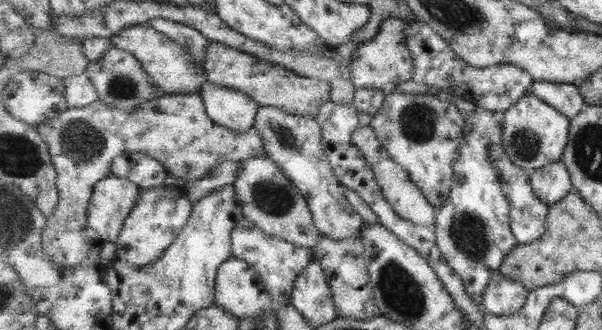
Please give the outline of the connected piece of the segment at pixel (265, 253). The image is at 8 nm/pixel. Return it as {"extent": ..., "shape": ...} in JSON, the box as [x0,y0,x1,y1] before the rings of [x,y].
{"extent":[232,219,316,305],"shape":[[[244,219],[232,232],[232,254],[252,264],[265,282],[276,305],[292,304],[292,292],[296,287],[297,277],[316,260],[310,248],[293,244],[278,236],[271,236],[254,222]]]}

